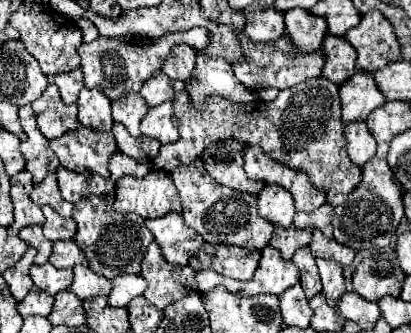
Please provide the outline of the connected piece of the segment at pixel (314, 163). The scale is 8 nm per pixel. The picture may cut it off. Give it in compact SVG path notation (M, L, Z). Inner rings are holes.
M311 78L293 88L281 90L273 102L257 100L249 104L233 104L223 98L211 98L205 110L193 108L189 94L183 90L173 100L179 120L179 140L161 146L153 166L165 172L173 172L175 166L201 158L203 150L207 150L213 142L233 138L245 148L261 146L261 150L265 150L265 154L271 158L277 158L279 162L285 162L285 166L293 166L293 170L307 174L309 180L313 180L313 186L325 190L325 204L343 204L347 194L359 184L361 168L349 160L345 150L345 124L341 120L337 90L337 84L325 78Z

